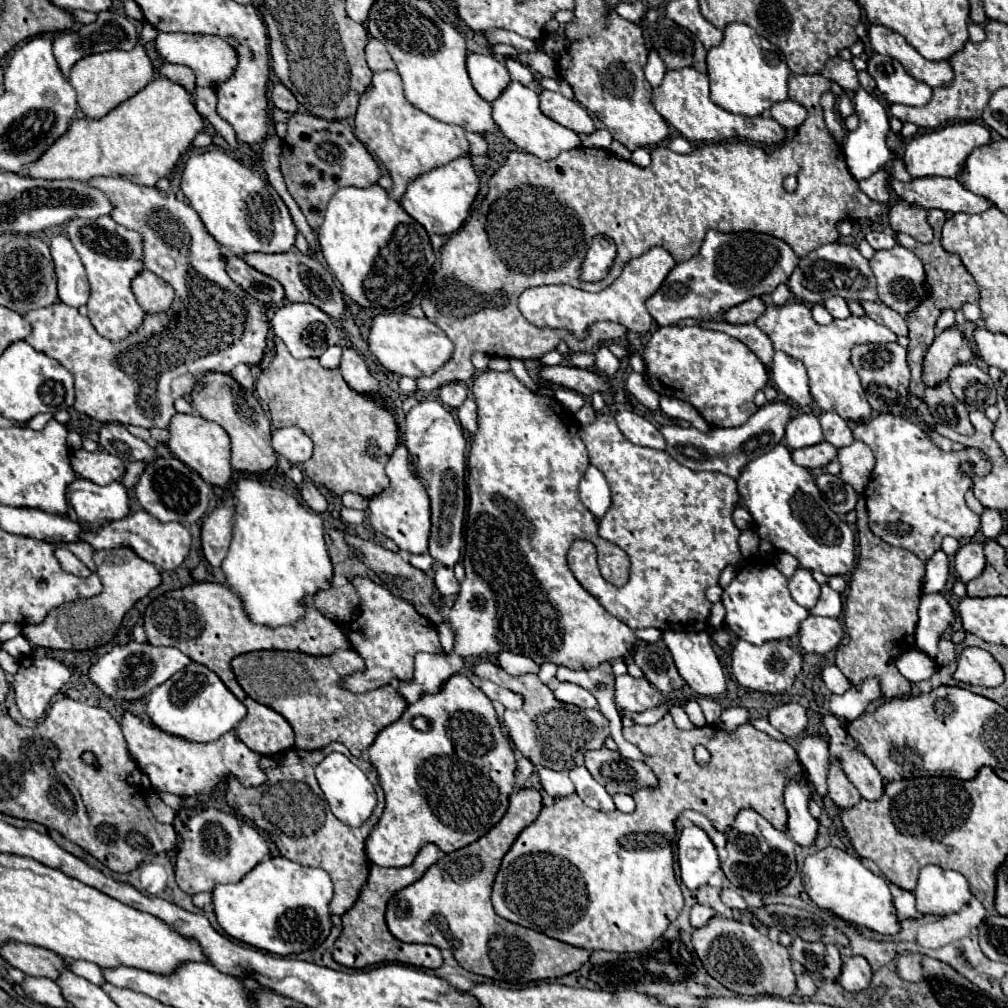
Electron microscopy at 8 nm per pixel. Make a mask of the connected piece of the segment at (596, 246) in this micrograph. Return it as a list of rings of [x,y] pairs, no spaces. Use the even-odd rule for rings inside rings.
[[[594,236],[590,242],[590,248],[584,256],[584,262],[580,266],[580,280],[582,282],[596,282],[606,278],[612,264],[616,260],[616,244],[608,236]]]

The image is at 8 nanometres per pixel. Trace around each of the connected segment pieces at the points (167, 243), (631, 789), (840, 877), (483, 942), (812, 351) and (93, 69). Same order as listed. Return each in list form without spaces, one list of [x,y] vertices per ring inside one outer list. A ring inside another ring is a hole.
[[[92,178],[86,182],[92,188],[104,192],[112,204],[112,220],[128,226],[132,230],[140,230],[144,236],[144,266],[156,276],[164,278],[174,286],[176,302],[180,306],[172,306],[170,310],[158,314],[148,314],[144,326],[120,340],[112,342],[102,338],[92,322],[78,314],[76,308],[66,306],[62,302],[32,310],[24,318],[32,324],[32,334],[26,342],[50,358],[58,360],[72,376],[76,384],[76,402],[74,408],[82,414],[98,422],[120,422],[134,424],[142,428],[168,428],[170,418],[176,414],[174,400],[192,394],[192,390],[200,384],[200,380],[208,372],[230,374],[238,364],[258,366],[262,354],[266,350],[266,340],[270,332],[270,324],[266,318],[266,306],[256,298],[246,294],[226,272],[226,252],[224,248],[210,236],[198,212],[178,200],[174,194],[162,194],[154,186],[140,186],[128,178]]]
[[[592,750],[586,756],[584,766],[600,782],[608,794],[634,794],[640,788],[656,788],[658,778],[652,768],[644,762],[628,762],[618,750]]]
[[[824,848],[808,856],[802,866],[802,884],[818,908],[830,910],[846,922],[866,926],[888,936],[894,936],[902,930],[888,880],[882,874],[874,874],[872,870],[868,870],[860,858],[848,854],[846,850]]]
[[[516,790],[510,796],[510,806],[504,818],[488,834],[470,846],[446,854],[432,864],[418,882],[402,888],[390,898],[386,912],[386,924],[390,932],[402,942],[422,942],[432,946],[440,946],[438,934],[442,934],[446,938],[442,944],[452,950],[454,958],[464,970],[492,980],[504,980],[508,984],[526,984],[576,972],[584,962],[588,962],[588,950],[568,946],[560,940],[548,938],[546,934],[500,918],[490,900],[492,884],[504,854],[510,850],[522,828],[536,820],[540,808],[542,796],[538,790]],[[512,950],[514,954],[528,950],[528,966],[522,968],[522,954],[514,958],[514,954],[510,954]]]
[[[792,302],[782,308],[772,306],[756,320],[756,324],[770,336],[774,350],[782,350],[804,364],[808,372],[810,396],[820,406],[820,410],[826,410],[826,412],[832,410],[840,414],[844,420],[852,420],[852,422],[858,422],[870,416],[872,410],[866,400],[860,378],[850,362],[850,352],[858,344],[896,342],[896,334],[892,334],[892,330],[876,324],[868,316],[862,316],[862,318],[850,316],[846,320],[834,320],[828,326],[820,326],[812,318],[810,306],[804,306],[800,302]]]
[[[146,22],[144,30],[140,34],[140,42],[134,50],[130,50],[130,52],[108,50],[108,52],[100,52],[100,54],[90,54],[72,66],[72,70],[68,74],[68,82],[74,86],[74,90],[78,94],[78,106],[88,118],[94,118],[94,120],[104,118],[118,104],[122,104],[124,100],[128,100],[136,92],[140,92],[144,86],[148,86],[148,82],[154,76],[154,66],[144,50],[144,44],[146,44],[146,40],[152,40],[156,36],[156,32],[158,30],[154,26],[148,26],[148,22]]]

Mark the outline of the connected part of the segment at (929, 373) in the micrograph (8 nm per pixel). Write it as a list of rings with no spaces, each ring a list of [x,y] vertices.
[[[948,328],[940,336],[936,336],[932,346],[928,348],[924,356],[922,380],[926,386],[934,388],[948,380],[948,374],[956,364],[966,364],[970,360],[972,360],[972,350],[966,344],[962,332],[956,328]]]

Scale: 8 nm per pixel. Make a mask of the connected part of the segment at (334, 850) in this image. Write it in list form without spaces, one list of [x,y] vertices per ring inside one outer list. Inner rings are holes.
[[[332,742],[326,748],[312,750],[312,752],[294,748],[290,752],[278,754],[274,758],[264,758],[262,766],[268,774],[268,782],[264,786],[248,790],[248,788],[240,786],[234,778],[230,778],[228,790],[226,790],[226,804],[230,808],[234,808],[242,818],[250,820],[254,826],[264,830],[272,838],[272,842],[278,846],[278,850],[284,858],[298,862],[298,864],[326,870],[334,882],[334,898],[330,902],[330,914],[342,916],[344,912],[348,912],[352,908],[352,904],[356,902],[356,898],[360,894],[360,888],[364,886],[364,882],[368,878],[370,862],[364,854],[364,842],[366,842],[370,830],[374,828],[374,824],[380,820],[380,816],[384,812],[384,804],[386,804],[384,792],[376,780],[374,766],[366,760],[352,756],[348,752],[348,748],[338,742]],[[332,752],[342,752],[346,758],[350,758],[350,762],[354,762],[376,788],[378,804],[376,804],[372,816],[358,828],[348,828],[346,824],[336,820],[336,816],[330,812],[328,802],[314,778],[314,768],[318,766],[318,762],[322,762]]]

